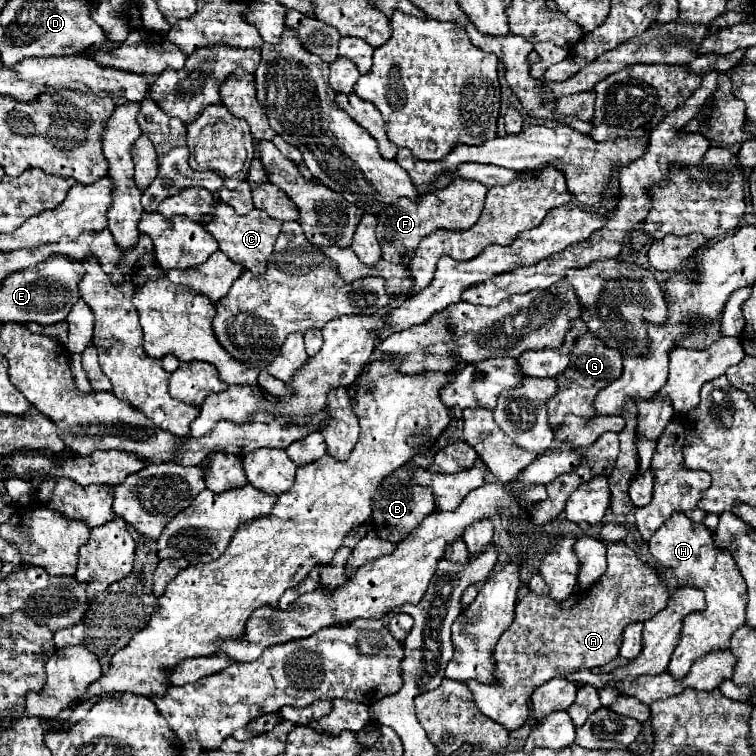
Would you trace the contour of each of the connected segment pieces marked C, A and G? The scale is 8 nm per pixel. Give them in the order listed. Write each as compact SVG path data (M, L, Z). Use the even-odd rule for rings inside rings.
M222 201L214 205L214 211L216 215L210 221L206 221L204 227L210 235L214 235L214 239L220 245L220 251L224 251L234 263L240 263L244 269L252 273L266 273L266 263L272 255L272 247L280 233L282 221L268 217L268 213L260 209L254 209L248 215L236 215L236 211L230 205L224 205Z
M612 543L608 545L608 567L604 571L604 577L596 581L596 585L590 585L588 589L576 591L564 601L554 601L550 597L536 597L534 593L528 593L518 605L516 605L516 617L510 625L510 629L500 637L494 653L496 653L496 681L492 685L482 685L478 681L468 681L474 703L480 707L480 711L490 717L492 721L504 725L508 731L520 729L528 721L528 699L536 687L550 681L556 675L570 675L578 667L586 669L600 669L616 659L622 645L622 633L624 627L638 621L652 619L658 611L666 609L666 603L670 599L668 593L668 581L660 571L656 571L652 565L640 561L636 553L624 545L624 543Z
M594 333L580 335L580 341L572 347L572 365L556 377L558 391L546 401L548 407L548 419L550 427L554 431L560 429L566 415L580 415L580 417L592 417L592 401L600 389L610 385L610 381L616 381L622 375L622 353L618 349L612 349L604 345Z

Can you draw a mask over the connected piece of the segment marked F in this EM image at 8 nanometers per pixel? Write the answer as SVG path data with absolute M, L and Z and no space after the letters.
M454 179L446 189L422 195L418 203L412 203L410 199L396 201L380 215L378 227L376 227L376 237L382 249L382 259L396 263L396 265L408 265L412 253L416 251L418 243L426 235L438 229L450 229L450 231L470 229L478 221L484 209L486 193L488 193L488 187L480 185L478 181Z

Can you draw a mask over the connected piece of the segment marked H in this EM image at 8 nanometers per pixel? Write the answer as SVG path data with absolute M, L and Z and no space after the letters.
M682 512L673 513L670 519L652 535L650 543L650 553L652 557L662 565L668 567L678 583L690 583L700 587L706 593L706 611L692 613L684 619L684 629L680 635L680 643L670 659L668 673L674 679L686 677L690 671L692 663L714 651L714 649L728 649L732 633L744 625L746 617L746 585L744 579L740 577L740 569L732 557L730 551L720 551L714 545L712 533L704 523L694 523Z

